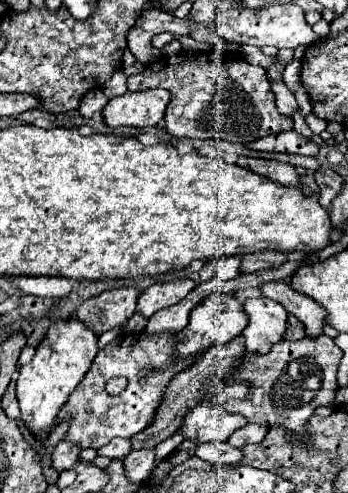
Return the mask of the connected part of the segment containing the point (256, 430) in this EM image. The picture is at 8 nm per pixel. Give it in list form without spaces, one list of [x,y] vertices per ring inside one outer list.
[[[247,423],[245,427],[237,429],[237,431],[229,437],[229,443],[231,443],[233,447],[243,447],[243,445],[249,445],[249,443],[261,443],[265,435],[267,435],[267,429],[263,429],[263,425]]]

